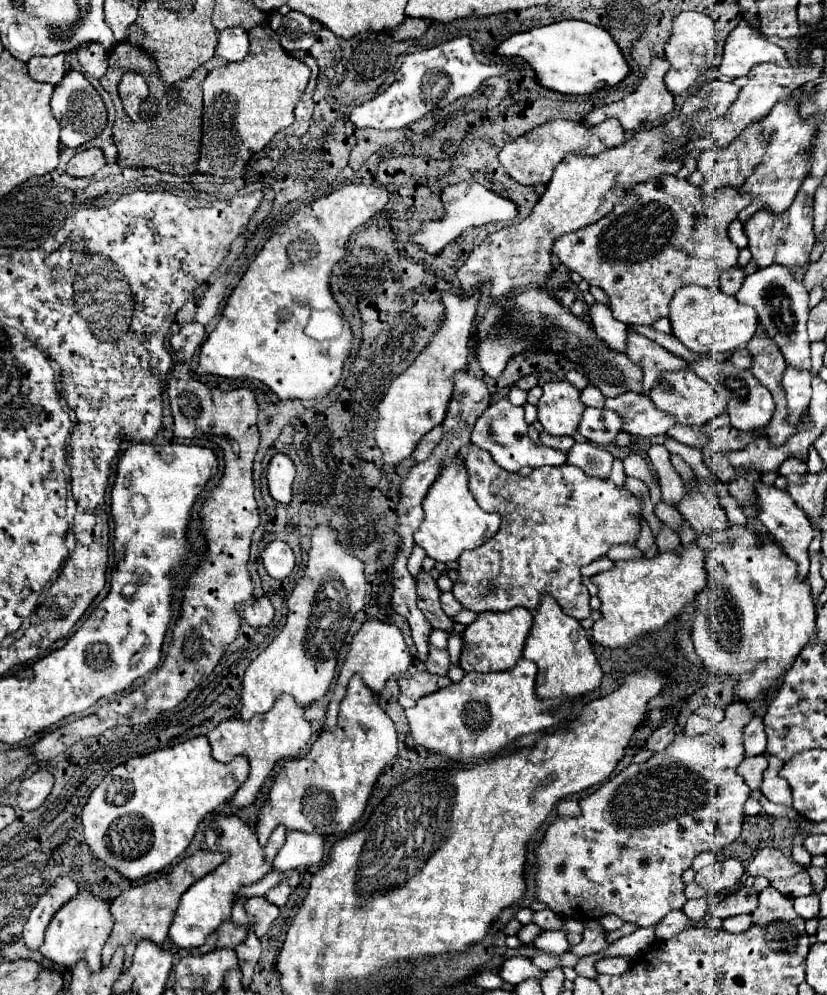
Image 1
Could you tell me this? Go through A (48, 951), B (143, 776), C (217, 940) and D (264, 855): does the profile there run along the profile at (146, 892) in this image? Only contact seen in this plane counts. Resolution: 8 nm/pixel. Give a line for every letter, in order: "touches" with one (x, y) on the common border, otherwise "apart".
A: touches (109, 933)
B: touches (173, 863)
C: apart
D: touches (197, 880)

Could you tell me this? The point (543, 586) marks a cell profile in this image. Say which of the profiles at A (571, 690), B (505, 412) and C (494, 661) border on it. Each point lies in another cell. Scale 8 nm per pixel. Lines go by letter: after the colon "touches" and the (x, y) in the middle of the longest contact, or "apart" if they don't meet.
A: touches (557, 604)
B: touches (493, 458)
C: touches (507, 610)

